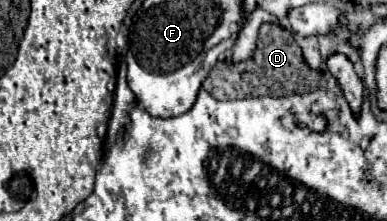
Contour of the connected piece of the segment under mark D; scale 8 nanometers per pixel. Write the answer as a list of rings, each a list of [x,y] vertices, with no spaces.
[[[263,24],[259,30],[259,42],[253,58],[237,64],[219,64],[215,66],[203,82],[203,88],[217,100],[233,100],[245,96],[293,96],[307,94],[323,88],[323,76],[317,70],[311,70],[305,58],[301,56],[299,44],[293,40],[293,34],[279,24]]]

